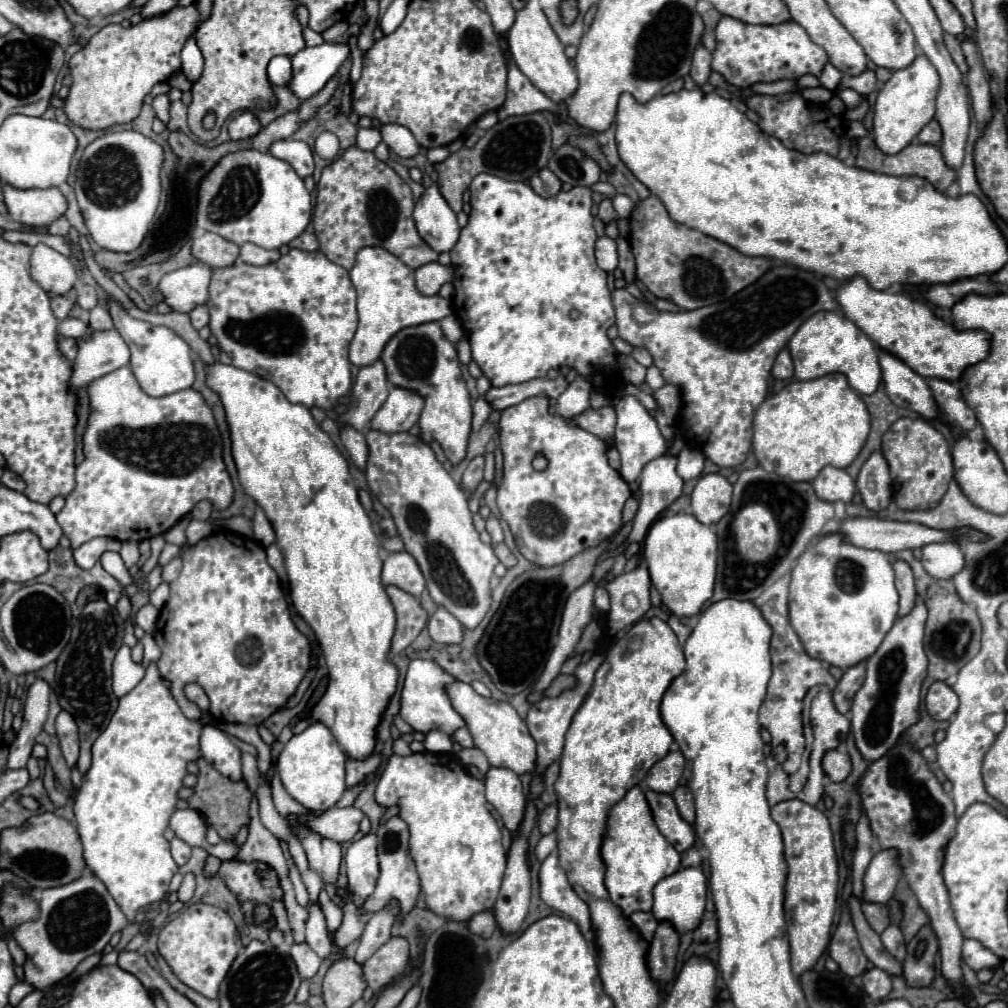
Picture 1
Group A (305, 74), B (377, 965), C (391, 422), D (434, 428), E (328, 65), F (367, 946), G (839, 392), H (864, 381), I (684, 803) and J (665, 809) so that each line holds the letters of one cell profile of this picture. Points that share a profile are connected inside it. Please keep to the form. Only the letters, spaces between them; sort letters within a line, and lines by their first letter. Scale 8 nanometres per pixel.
A E
B
C
D
F
G
H
I
J

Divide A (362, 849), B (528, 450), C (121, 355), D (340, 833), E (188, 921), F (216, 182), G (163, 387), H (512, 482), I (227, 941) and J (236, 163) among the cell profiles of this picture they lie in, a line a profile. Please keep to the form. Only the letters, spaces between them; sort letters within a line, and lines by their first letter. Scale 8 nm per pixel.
A
B H
C
D
E I
F J
G

